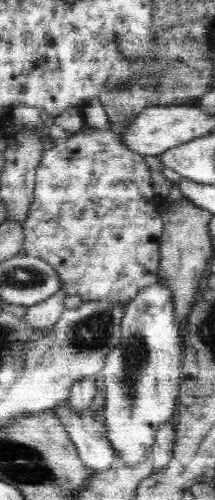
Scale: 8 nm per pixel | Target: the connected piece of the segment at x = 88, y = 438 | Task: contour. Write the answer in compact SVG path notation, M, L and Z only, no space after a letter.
M69 399L57 404L53 412L67 429L85 466L97 474L107 470L115 462L116 451L107 439L107 427L92 416L92 412L79 413L71 409Z

